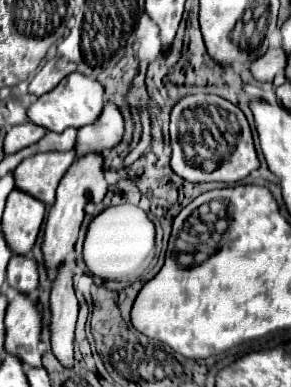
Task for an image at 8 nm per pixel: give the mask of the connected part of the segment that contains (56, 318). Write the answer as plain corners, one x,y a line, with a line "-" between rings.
65,261
63,267
57,271
57,277
51,287
51,351
57,355
59,363
67,369
75,365
73,359
73,343
75,343
75,323
79,313
79,303
73,291
73,275
71,269
75,261

